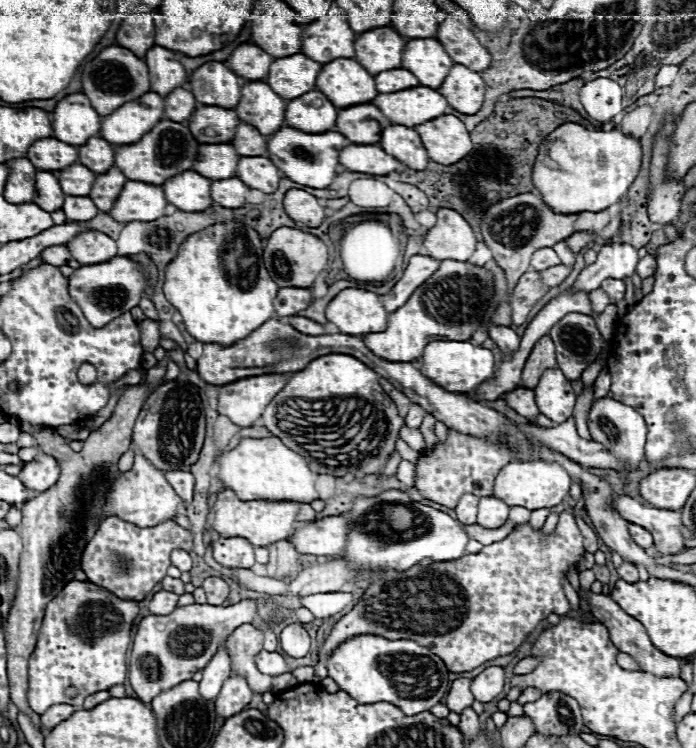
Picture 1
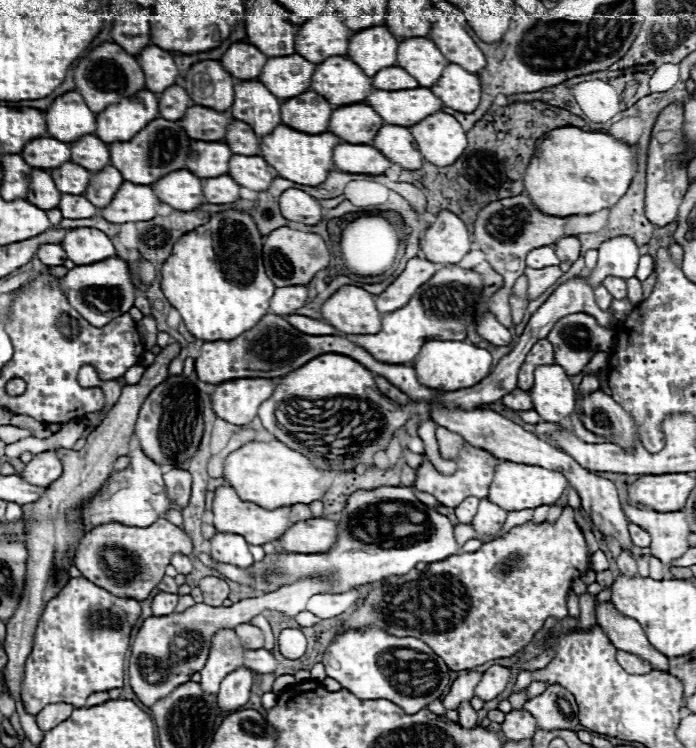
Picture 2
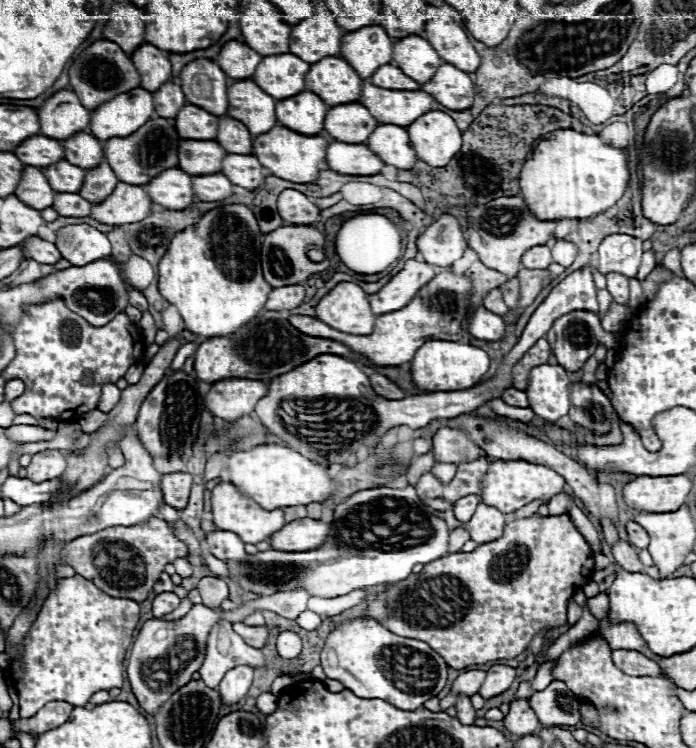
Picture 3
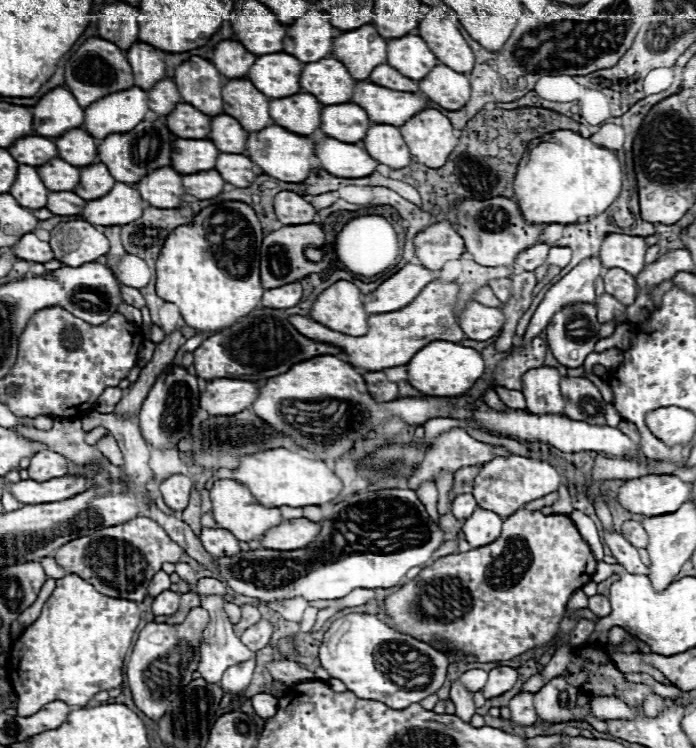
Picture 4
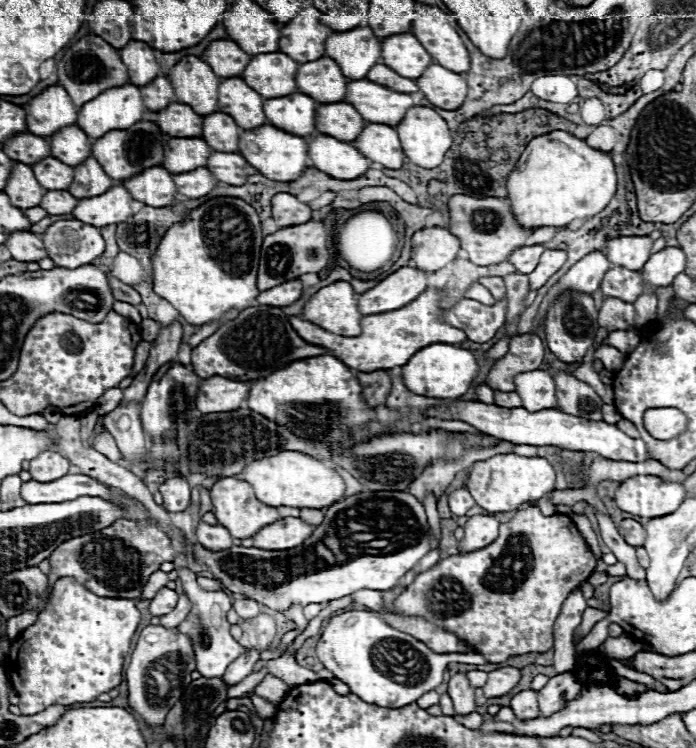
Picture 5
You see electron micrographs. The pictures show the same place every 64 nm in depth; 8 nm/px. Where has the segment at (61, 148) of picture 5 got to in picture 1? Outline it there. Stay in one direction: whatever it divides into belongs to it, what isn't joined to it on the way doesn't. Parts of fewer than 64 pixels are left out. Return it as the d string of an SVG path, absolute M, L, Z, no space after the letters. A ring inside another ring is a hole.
M88 138L86 144L78 146L76 162L90 168L96 174L104 174L114 166L114 146L104 138Z

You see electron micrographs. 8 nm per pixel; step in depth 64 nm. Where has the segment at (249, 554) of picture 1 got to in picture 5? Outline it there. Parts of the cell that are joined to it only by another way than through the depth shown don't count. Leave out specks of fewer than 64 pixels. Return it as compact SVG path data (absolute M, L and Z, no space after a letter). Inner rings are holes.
M200 522L196 528L196 538L198 542L208 548L208 550L228 550L232 546L232 536L224 526L210 526L206 522Z

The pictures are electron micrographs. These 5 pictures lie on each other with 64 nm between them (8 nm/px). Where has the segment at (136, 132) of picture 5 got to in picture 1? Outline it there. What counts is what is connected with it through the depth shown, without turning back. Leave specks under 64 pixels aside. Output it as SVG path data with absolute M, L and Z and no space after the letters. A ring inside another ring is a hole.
M160 120L160 124L156 124L152 132L146 132L136 144L114 146L114 166L120 168L128 180L146 182L146 184L162 184L168 178L192 168L192 162L198 154L198 146L200 142L190 134L186 124Z

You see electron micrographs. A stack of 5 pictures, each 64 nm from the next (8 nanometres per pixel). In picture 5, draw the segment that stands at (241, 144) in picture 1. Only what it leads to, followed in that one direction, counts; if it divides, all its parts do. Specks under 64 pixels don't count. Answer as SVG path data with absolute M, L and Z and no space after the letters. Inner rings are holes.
M212 112L204 116L202 122L202 140L216 152L236 152L238 150L238 132L236 122L222 112Z

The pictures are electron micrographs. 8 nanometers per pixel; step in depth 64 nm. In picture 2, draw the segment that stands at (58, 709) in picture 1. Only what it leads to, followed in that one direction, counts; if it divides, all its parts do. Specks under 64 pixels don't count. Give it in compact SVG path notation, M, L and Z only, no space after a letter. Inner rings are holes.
M58 702L58 704L48 704L44 706L38 714L36 714L36 724L42 732L48 732L52 730L54 726L58 726L60 722L68 720L68 716L72 714L74 706L72 704L64 704L64 702Z

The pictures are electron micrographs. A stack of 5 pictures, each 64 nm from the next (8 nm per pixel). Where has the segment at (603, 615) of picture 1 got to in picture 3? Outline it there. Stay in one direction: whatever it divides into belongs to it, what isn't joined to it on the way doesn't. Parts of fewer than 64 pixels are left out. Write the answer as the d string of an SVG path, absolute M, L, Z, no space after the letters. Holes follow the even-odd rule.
M608 618L600 620L600 634L608 640L612 650L636 650L648 658L656 658L656 654L642 640L634 624L610 624Z

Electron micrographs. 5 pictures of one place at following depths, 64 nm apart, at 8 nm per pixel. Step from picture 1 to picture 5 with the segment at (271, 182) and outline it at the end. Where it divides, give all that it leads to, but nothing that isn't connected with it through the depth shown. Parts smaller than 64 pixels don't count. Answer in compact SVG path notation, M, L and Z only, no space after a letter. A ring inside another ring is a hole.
M212 152L208 156L206 168L220 180L226 184L244 184L246 180L246 172L242 170L246 164L246 160L240 154L232 154L232 152Z

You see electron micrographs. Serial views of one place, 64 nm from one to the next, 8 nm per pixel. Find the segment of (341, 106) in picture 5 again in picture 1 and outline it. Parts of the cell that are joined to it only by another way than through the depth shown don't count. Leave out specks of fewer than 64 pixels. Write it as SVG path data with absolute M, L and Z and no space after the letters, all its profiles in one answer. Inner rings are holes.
M356 104L338 110L334 128L354 144L376 144L388 124L374 104Z

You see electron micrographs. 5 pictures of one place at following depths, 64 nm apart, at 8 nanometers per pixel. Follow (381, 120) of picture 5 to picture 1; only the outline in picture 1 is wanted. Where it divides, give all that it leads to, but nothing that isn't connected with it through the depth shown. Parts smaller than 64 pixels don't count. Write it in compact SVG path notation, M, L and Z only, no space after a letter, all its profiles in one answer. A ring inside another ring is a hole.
M414 86L390 94L380 92L372 100L372 104L376 104L392 124L400 124L408 128L438 118L446 114L446 108L450 108L442 94L426 86Z

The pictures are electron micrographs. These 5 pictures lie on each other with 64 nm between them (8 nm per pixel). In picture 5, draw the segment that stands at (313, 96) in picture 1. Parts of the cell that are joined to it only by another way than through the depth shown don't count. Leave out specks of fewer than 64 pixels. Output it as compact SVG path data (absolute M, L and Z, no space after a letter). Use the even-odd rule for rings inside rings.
M300 92L264 102L268 124L284 128L284 132L296 132L296 136L310 136L314 132L314 108L316 102Z

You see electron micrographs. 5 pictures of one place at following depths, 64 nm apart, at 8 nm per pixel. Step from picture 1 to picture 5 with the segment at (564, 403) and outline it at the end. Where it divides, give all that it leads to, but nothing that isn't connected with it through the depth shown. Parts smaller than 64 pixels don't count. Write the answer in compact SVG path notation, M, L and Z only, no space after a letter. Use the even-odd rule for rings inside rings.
M532 370L532 372L522 372L514 378L516 392L522 398L522 408L528 412L538 412L546 408L556 408L556 388L554 380L548 372L542 370Z

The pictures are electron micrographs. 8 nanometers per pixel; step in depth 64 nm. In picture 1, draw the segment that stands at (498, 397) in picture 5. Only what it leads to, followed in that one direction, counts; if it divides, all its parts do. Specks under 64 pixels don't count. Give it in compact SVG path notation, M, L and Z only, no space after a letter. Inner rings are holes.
M516 388L516 390L512 390L512 392L508 392L504 396L504 400L506 400L506 404L510 408L514 408L518 414L522 414L526 418L532 418L532 416L540 414L538 406L534 402L534 392L528 390L528 388Z

